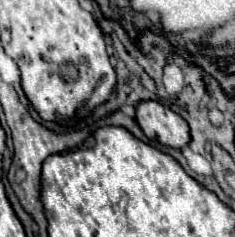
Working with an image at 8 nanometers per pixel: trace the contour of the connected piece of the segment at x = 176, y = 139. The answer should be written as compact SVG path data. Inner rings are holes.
M141 101L137 105L137 123L147 139L165 147L183 149L191 141L187 121L157 101Z

